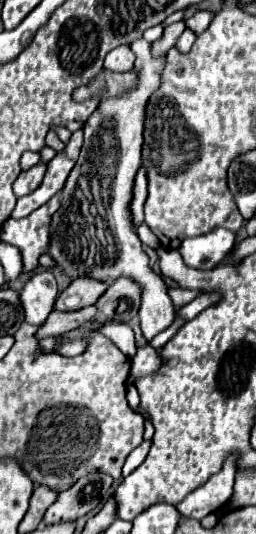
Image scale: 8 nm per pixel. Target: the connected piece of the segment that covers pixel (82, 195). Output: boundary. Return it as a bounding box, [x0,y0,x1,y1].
[50,39,174,343]

